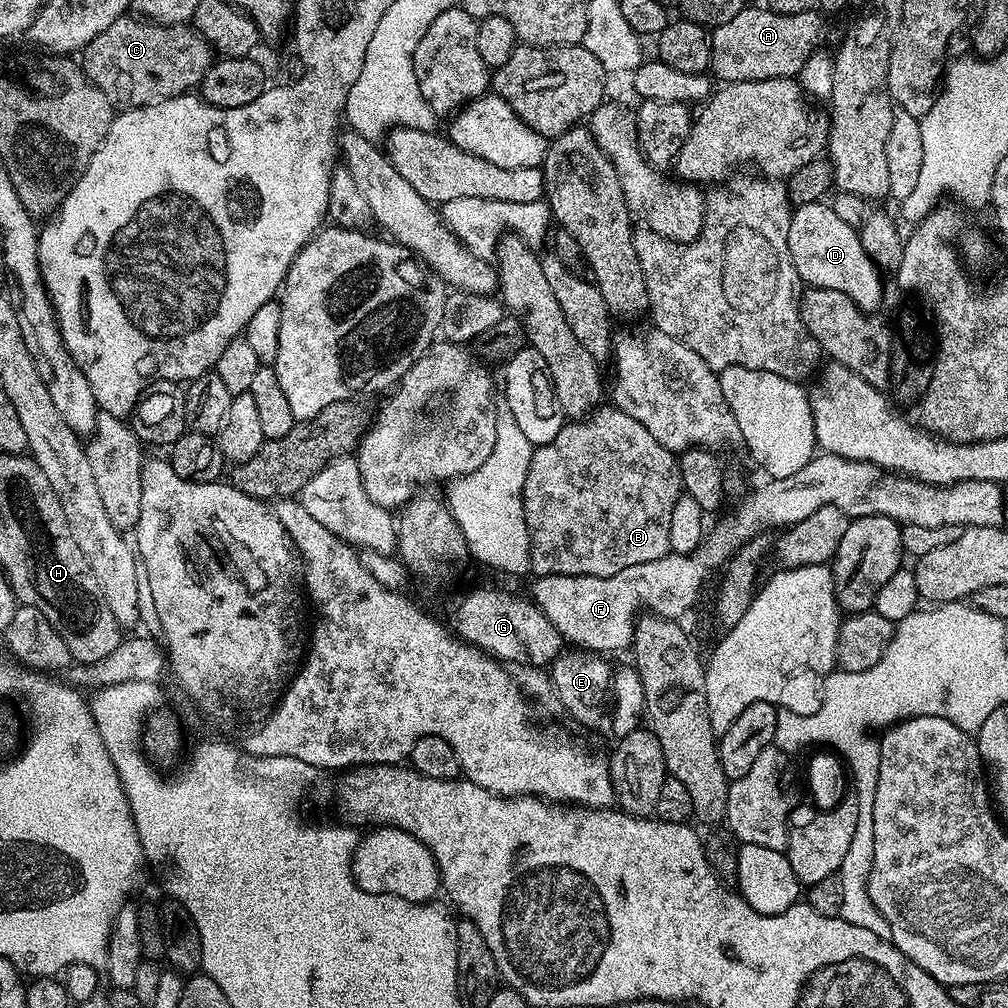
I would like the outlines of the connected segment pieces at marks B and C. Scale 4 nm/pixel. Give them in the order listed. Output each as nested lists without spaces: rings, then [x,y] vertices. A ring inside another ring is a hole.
[[[601,406],[595,412],[588,413],[586,418],[576,418],[565,422],[562,430],[558,430],[558,438],[554,442],[539,445],[530,458],[530,470],[524,483],[524,517],[528,533],[532,539],[531,571],[536,576],[613,576],[618,570],[626,570],[630,566],[642,566],[646,562],[654,562],[668,555],[670,551],[670,516],[674,514],[674,506],[680,501],[680,462],[677,453],[666,450],[642,422],[630,418],[630,414],[615,406]]]
[[[125,14],[91,40],[82,49],[83,56],[84,72],[109,98],[139,106],[191,93],[210,70],[214,49],[187,23],[157,24],[136,14]]]

